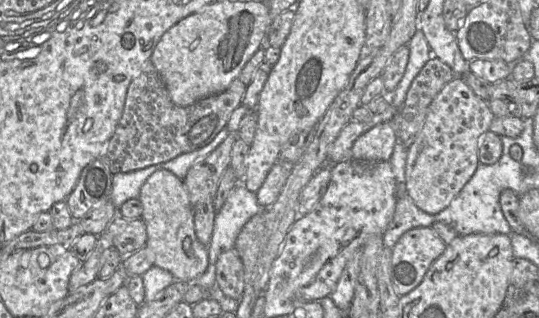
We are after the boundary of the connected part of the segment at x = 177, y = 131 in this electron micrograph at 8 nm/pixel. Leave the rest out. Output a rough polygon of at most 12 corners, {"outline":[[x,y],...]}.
{"outline":[[260,48],[225,90],[184,107],[149,60],[101,157],[112,174],[207,146],[241,105]]}

